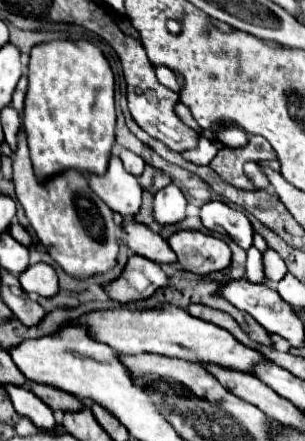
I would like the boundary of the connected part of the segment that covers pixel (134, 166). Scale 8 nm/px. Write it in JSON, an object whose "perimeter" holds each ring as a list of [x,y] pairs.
{"perimeter":[[[121,149],[119,157],[121,157],[121,161],[123,161],[123,165],[125,165],[125,171],[127,171],[127,173],[131,173],[131,175],[135,175],[135,177],[139,177],[139,175],[143,173],[145,161],[143,161],[139,155],[131,153],[129,149]]]}

